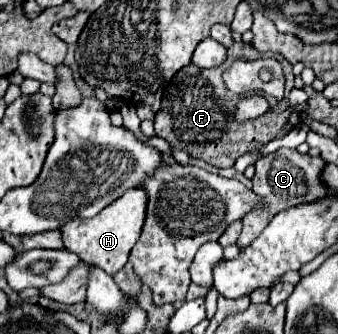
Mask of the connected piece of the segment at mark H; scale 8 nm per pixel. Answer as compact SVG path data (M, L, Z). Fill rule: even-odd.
M139 187L139 189L125 191L123 197L113 201L109 207L105 207L93 219L67 221L61 227L65 249L77 253L81 257L81 261L93 263L93 265L101 267L103 271L107 271L109 275L115 275L127 263L129 251L141 235L141 229L143 229L143 223L145 223L145 217L147 217L147 211L145 211L147 201L149 201L149 197L147 197L145 189Z

